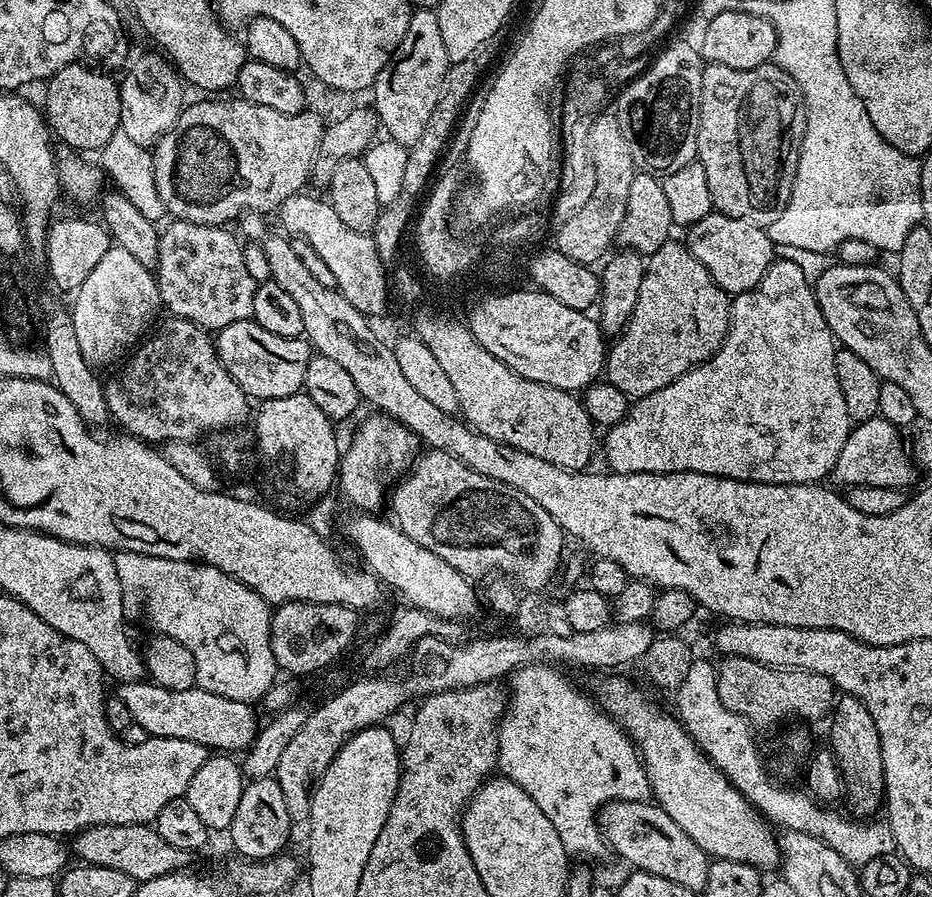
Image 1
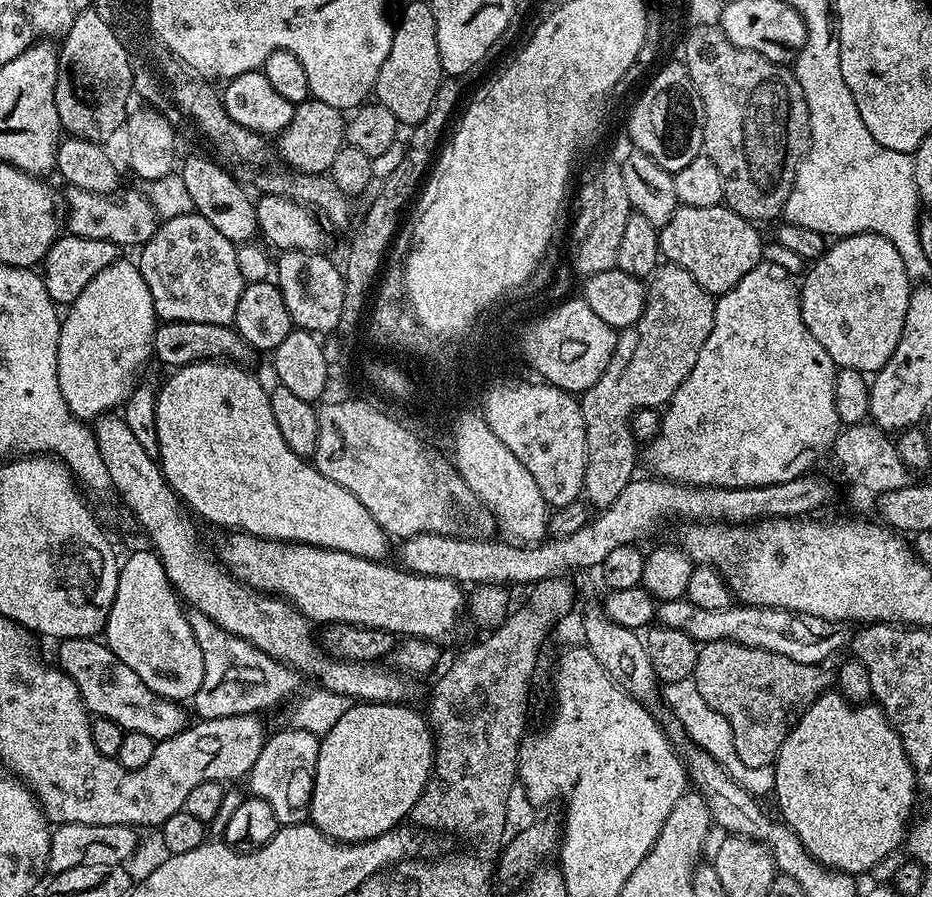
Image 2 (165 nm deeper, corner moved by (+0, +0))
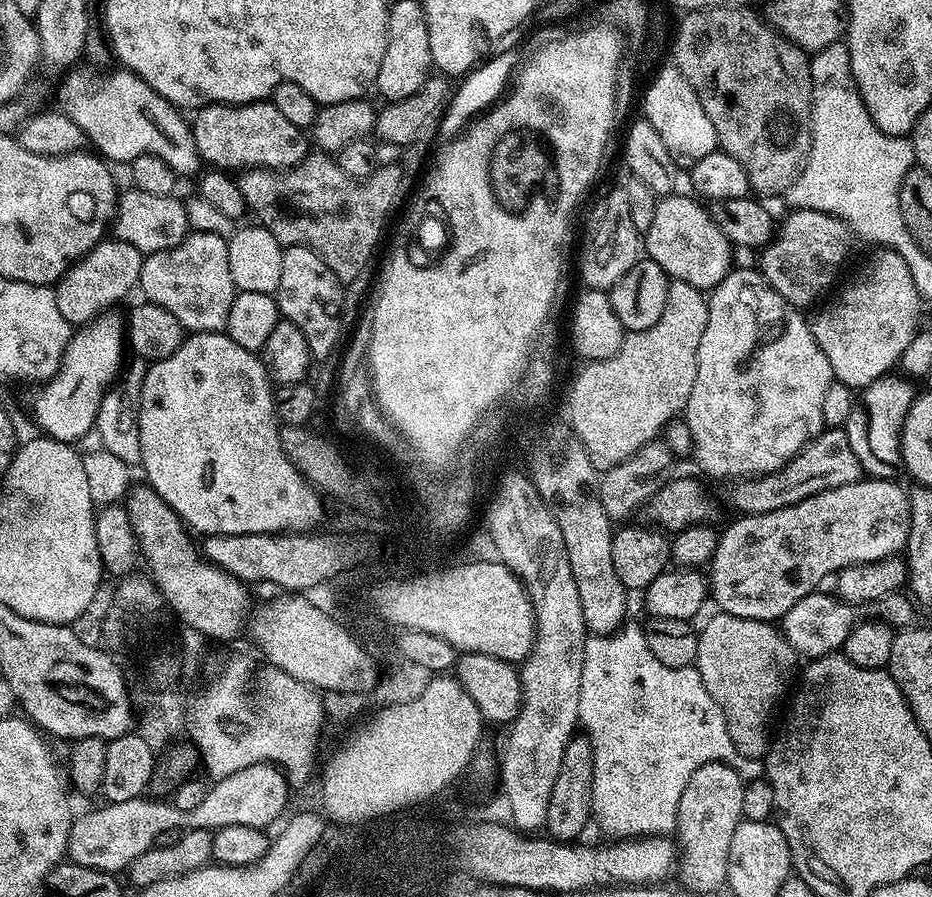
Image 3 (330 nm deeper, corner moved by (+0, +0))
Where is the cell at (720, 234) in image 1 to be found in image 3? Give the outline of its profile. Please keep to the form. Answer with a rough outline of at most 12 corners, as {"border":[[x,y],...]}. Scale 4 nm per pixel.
{"border":[[657,199],[642,236],[672,280],[717,288],[734,245],[699,199]]}

